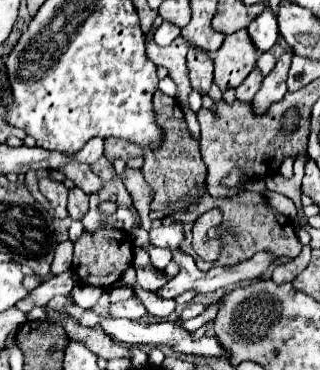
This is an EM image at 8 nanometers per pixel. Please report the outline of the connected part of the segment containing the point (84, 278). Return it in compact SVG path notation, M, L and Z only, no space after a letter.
M99 228L93 234L83 232L75 242L73 272L79 276L79 280L83 284L101 286L101 288L115 284L125 274L125 270L131 266L133 244L129 244L129 242L131 242L129 234L123 230L117 230L117 228Z

